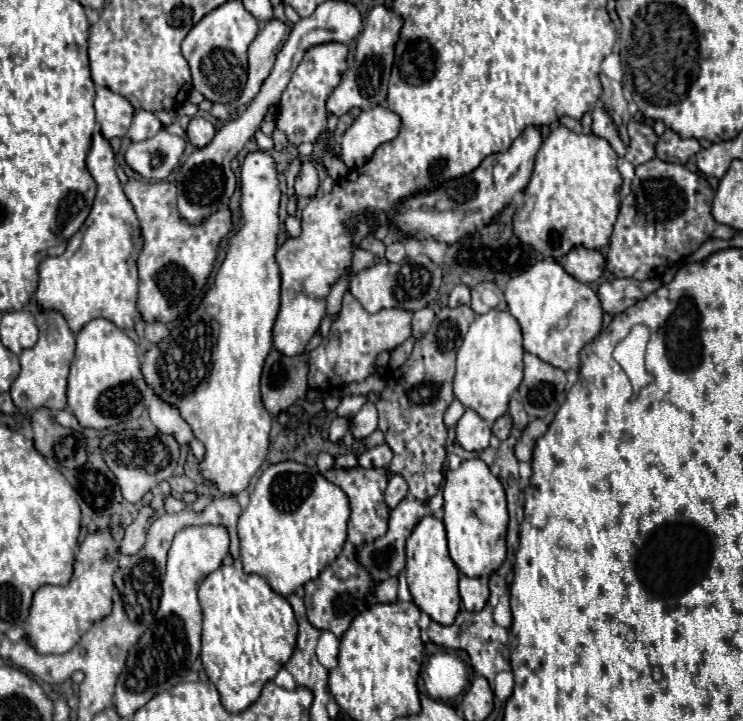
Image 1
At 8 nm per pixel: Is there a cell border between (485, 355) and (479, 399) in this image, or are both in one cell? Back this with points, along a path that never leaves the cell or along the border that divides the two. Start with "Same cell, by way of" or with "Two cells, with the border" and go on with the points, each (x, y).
Same cell, by way of (480, 377)

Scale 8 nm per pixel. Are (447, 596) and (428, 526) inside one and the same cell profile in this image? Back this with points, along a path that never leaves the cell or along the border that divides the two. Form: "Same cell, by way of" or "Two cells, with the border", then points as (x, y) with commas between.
Same cell, by way of (436, 581), (421, 569)

